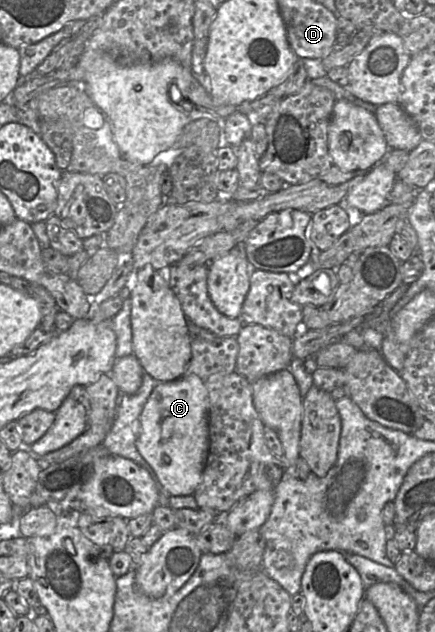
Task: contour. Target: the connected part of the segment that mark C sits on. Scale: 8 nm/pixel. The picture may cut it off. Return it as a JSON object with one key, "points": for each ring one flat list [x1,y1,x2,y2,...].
{"points":[[185,374,179,379,156,384,140,414,140,433,136,448,170,495,193,495,201,483,209,450,208,395,200,377]]}

